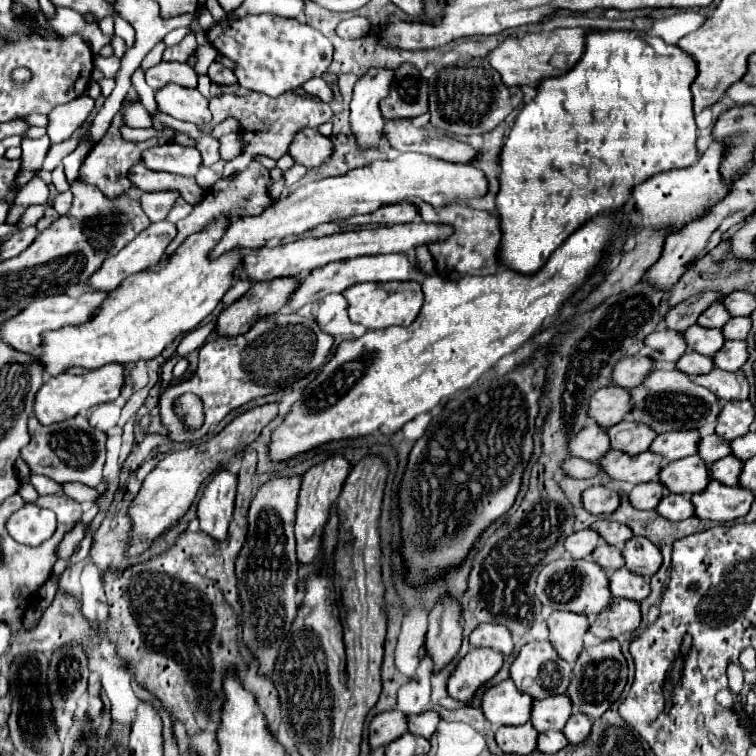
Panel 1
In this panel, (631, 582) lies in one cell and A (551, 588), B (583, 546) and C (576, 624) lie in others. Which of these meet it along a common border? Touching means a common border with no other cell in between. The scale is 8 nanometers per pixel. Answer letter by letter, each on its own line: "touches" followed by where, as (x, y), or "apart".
A: touches (609, 586)
B: apart
C: apart

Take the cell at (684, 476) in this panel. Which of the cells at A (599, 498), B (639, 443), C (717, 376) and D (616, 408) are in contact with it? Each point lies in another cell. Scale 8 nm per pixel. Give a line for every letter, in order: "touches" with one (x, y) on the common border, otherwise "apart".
A: apart
B: apart
C: apart
D: apart

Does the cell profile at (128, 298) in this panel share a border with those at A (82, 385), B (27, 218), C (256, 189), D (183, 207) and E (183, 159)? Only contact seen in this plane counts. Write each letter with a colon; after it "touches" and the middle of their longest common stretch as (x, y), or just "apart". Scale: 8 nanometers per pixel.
A: touches (107, 364)
B: apart
C: touches (201, 231)
D: apart
E: apart

